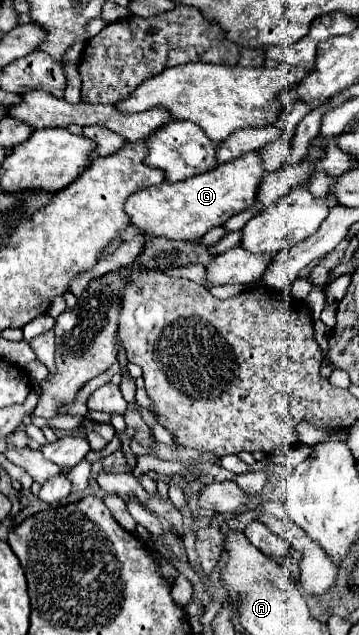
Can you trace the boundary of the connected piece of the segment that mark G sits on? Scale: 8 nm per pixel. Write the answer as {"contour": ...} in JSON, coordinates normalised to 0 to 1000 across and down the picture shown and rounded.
{"contour":[[[680,241],[652,254],[618,257],[574,272],[557,272],[535,282],[496,285],[485,291],[446,288],[412,294],[401,301],[368,304],[351,320],[351,335],[362,342],[362,354],[373,354],[390,367],[412,373],[468,373],[479,380],[546,380],[591,357],[613,357],[646,342],[708,320],[708,307],[719,301],[724,282],[735,279],[735,266],[724,247],[713,241]]]}

